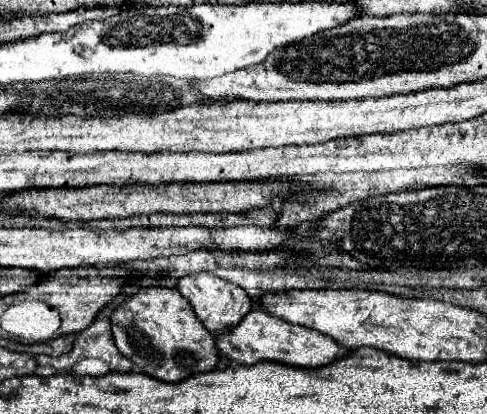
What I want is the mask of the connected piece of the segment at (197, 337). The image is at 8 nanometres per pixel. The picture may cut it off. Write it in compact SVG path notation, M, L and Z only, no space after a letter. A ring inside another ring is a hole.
M144 287L138 293L126 297L110 317L112 335L118 351L136 363L146 375L176 383L190 375L210 371L218 363L218 351L214 337L198 321L190 303L168 287Z

